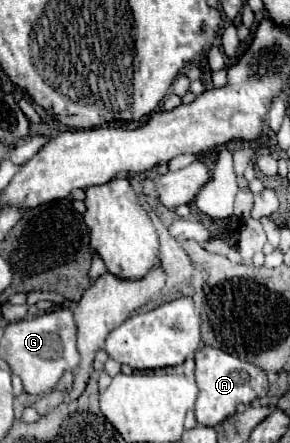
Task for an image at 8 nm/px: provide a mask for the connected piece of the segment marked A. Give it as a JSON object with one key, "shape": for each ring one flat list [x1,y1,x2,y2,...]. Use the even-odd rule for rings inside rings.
{"shape":[[207,345,195,351,195,379,199,387,199,395,195,401,195,417,197,423,209,427,219,425,223,419,235,413,237,405,251,403,267,389,267,375,259,367]]}

